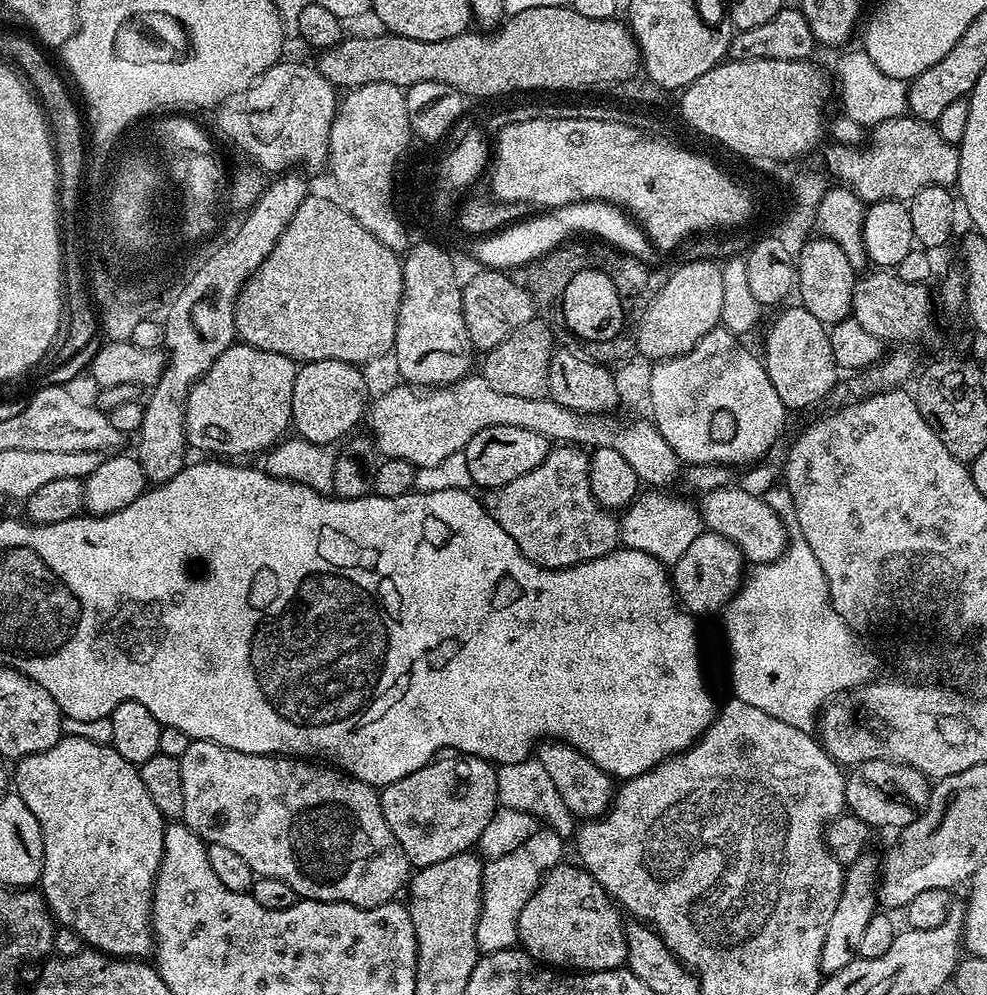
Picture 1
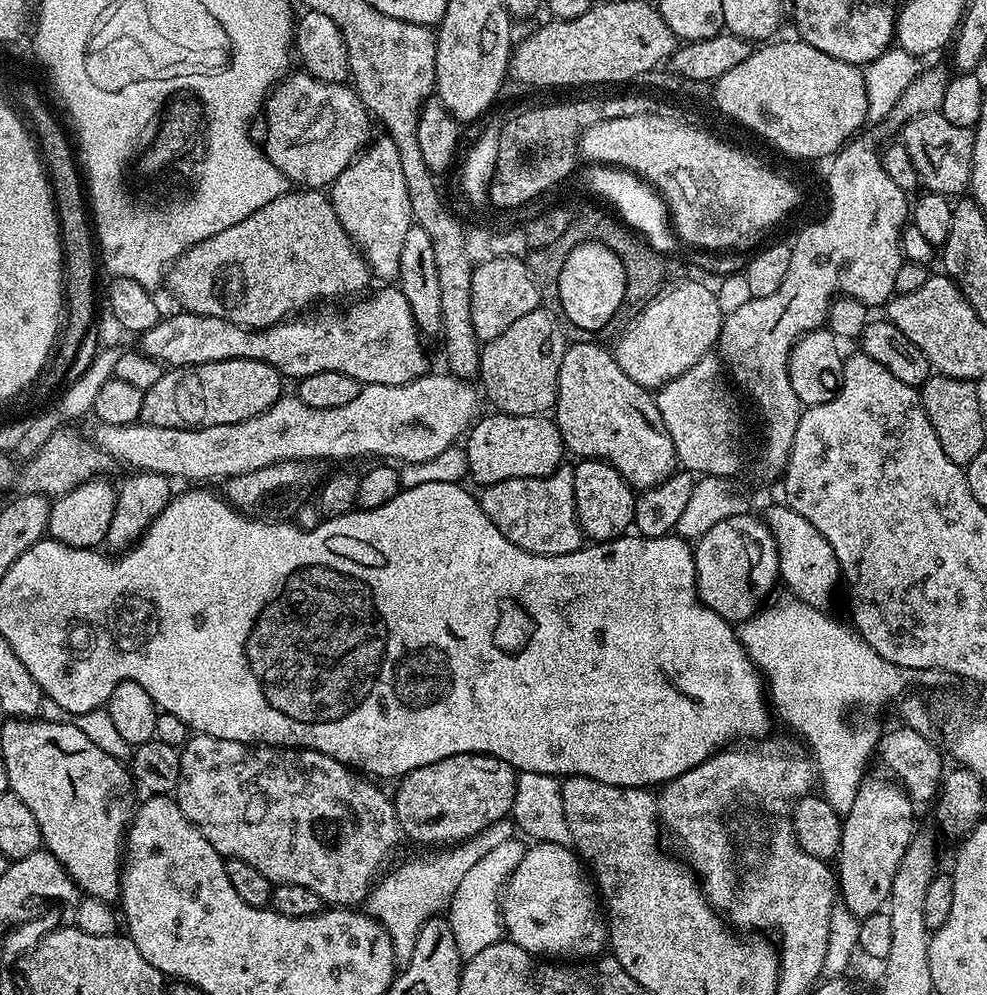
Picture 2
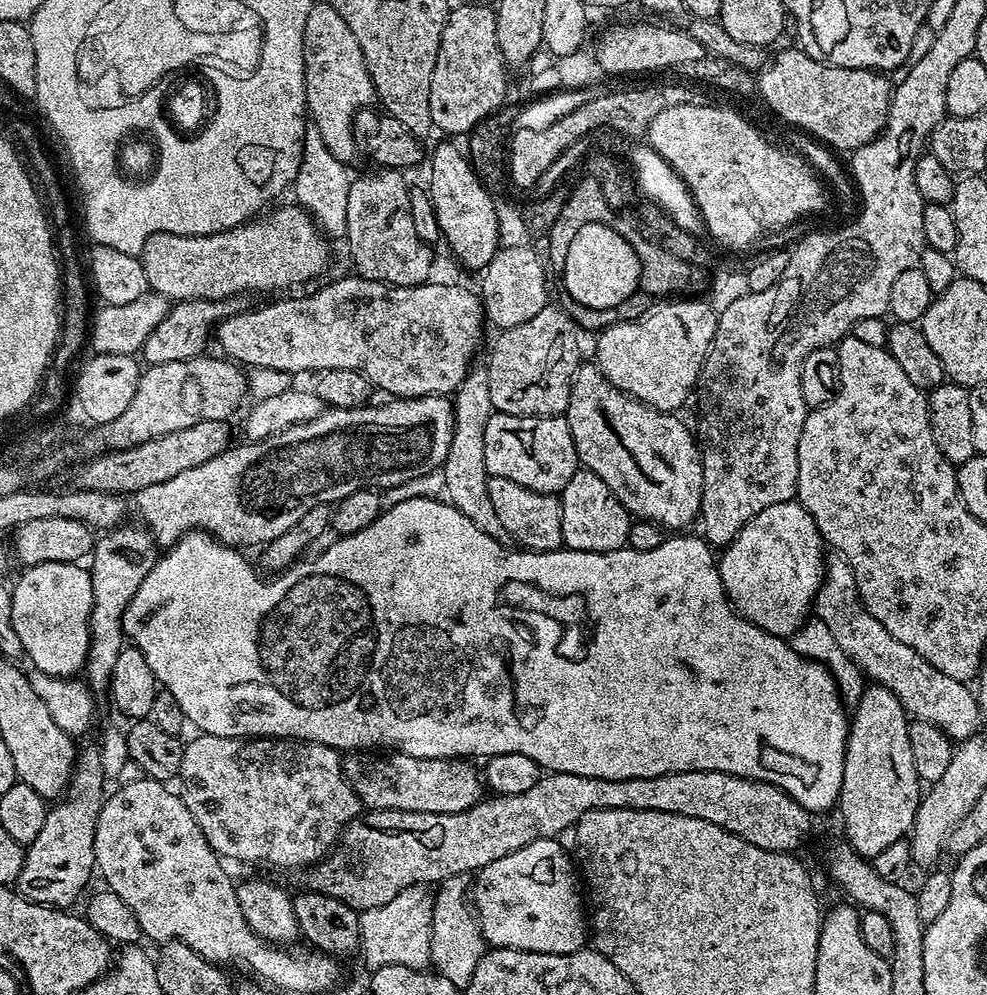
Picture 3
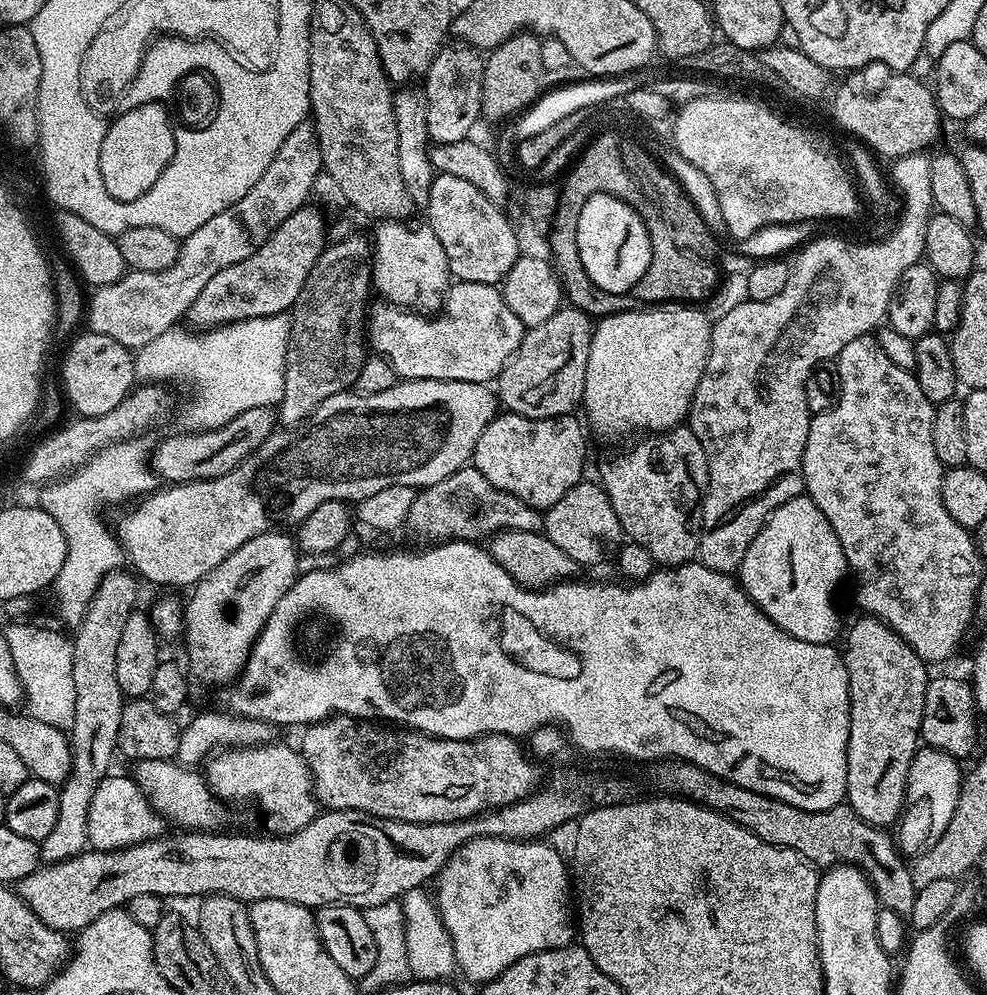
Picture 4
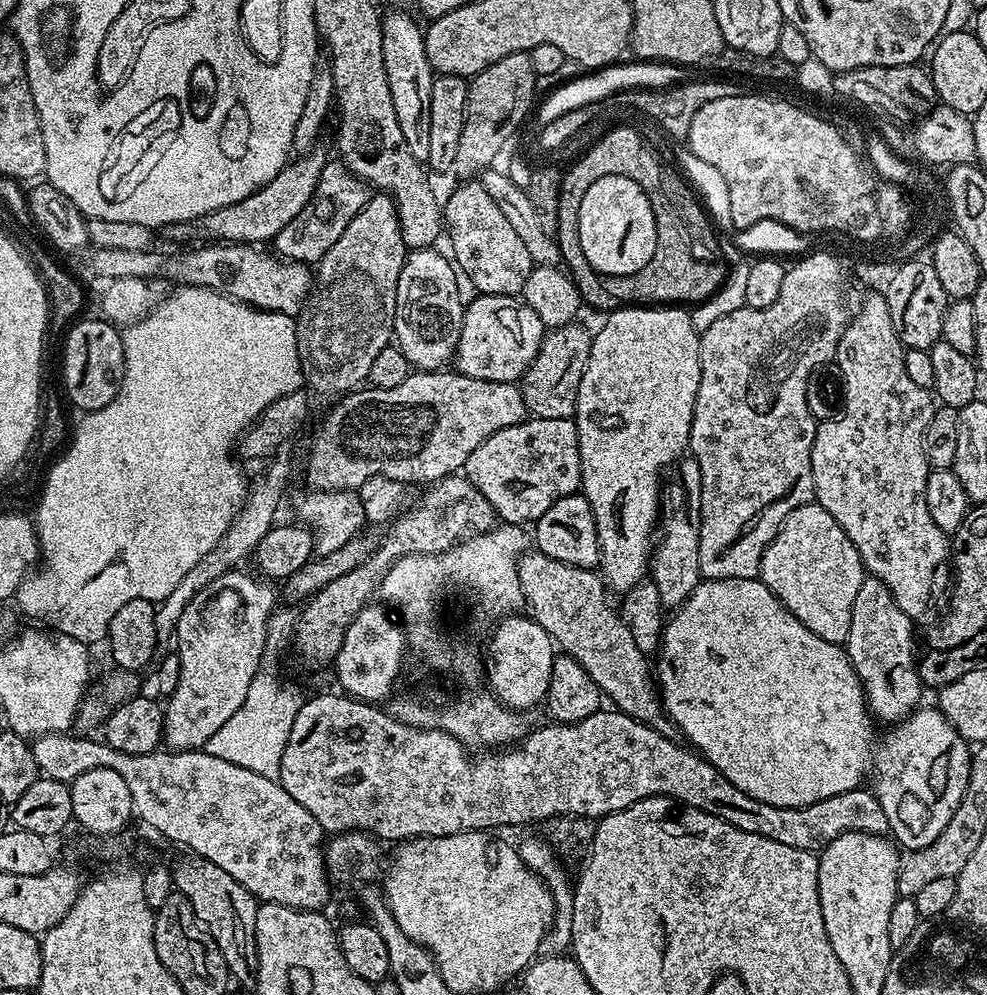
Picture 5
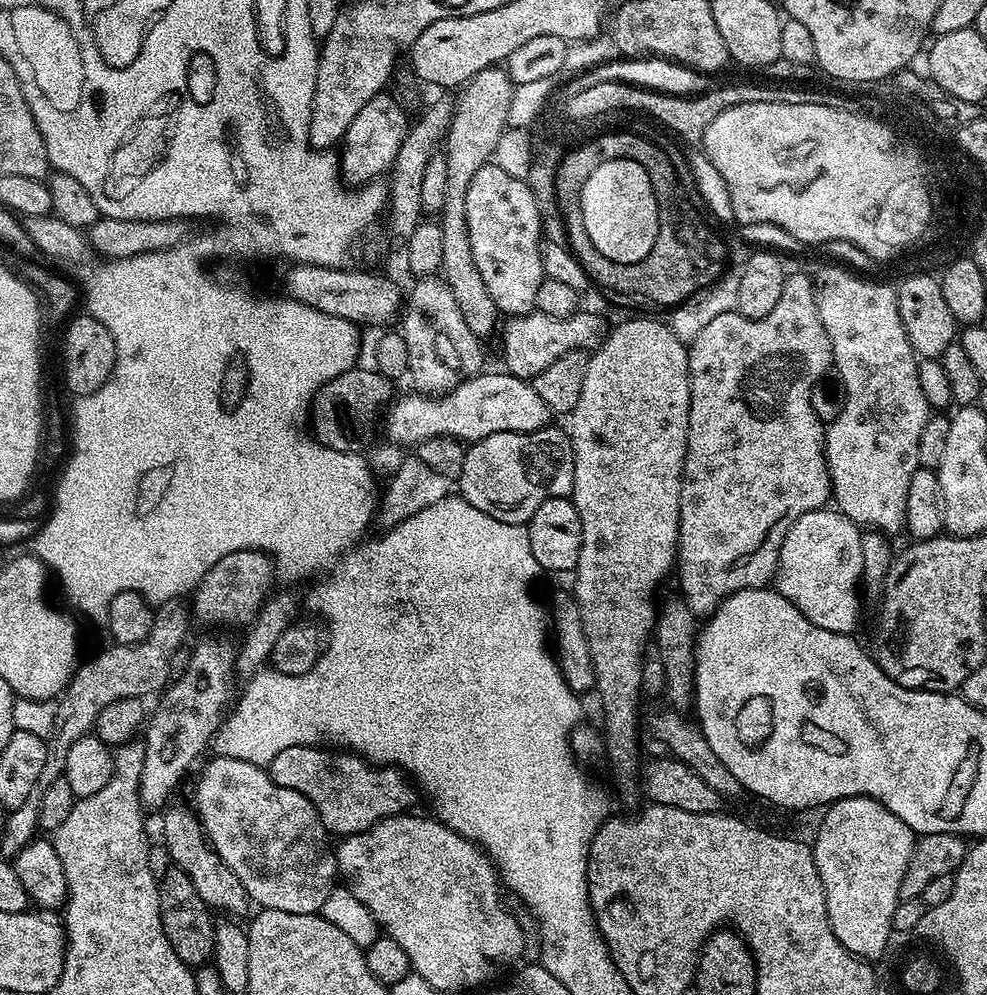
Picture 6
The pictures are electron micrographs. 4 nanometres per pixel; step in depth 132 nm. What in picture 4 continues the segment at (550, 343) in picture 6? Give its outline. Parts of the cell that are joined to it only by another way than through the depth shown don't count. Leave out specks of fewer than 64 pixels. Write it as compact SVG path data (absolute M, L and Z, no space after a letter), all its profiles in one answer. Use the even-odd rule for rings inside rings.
M461 280L444 294L444 303L435 314L412 312L387 302L373 303L366 316L366 340L375 355L388 361L400 380L453 380L488 384L495 381L508 360L518 350L526 331L524 323L506 306L504 295L495 284Z

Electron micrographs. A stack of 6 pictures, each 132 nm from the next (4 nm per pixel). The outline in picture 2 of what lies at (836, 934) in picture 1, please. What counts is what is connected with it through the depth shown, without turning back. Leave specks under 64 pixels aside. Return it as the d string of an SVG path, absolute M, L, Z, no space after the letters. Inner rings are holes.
M865 775L854 806L843 813L842 842L834 861L839 903L857 918L881 911L887 905L894 874L898 874L898 866L918 828L912 813L914 802L908 793L887 775L872 775Z

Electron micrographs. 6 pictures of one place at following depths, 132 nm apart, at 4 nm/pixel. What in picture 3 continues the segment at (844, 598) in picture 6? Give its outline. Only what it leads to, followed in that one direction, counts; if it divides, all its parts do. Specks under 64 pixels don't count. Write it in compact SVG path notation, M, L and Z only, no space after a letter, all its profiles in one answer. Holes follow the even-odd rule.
M793 498L766 506L718 556L721 586L728 602L754 626L791 638L809 619L826 571L826 545L814 518Z

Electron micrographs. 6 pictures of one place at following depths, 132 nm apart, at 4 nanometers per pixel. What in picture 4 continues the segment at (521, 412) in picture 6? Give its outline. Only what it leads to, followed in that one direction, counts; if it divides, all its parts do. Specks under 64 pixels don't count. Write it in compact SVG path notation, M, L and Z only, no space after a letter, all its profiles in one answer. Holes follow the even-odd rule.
M400 380L394 386L390 386L390 390L382 390L382 394L363 396L361 392L355 390L339 392L326 398L326 402L322 402L322 406L318 406L318 410L314 410L312 417L305 420L299 428L273 432L270 438L266 438L266 442L262 442L262 446L258 446L258 450L254 450L254 454L250 454L242 463L234 466L234 470L230 474L222 474L218 478L210 478L209 480L192 480L188 484L164 486L155 492L149 492L139 503L132 506L137 506L137 508L130 509L117 524L114 524L116 538L120 541L120 547L127 563L129 565L132 563L137 568L135 571L141 577L144 575L150 583L194 586L202 577L210 574L210 570L214 570L214 566L218 566L218 562L222 562L227 556L234 554L234 550L238 550L238 546L242 546L242 542L250 542L250 538L269 531L273 526L299 525L300 521L308 517L310 510L322 506L322 502L330 502L331 500L358 502L362 498L370 498L370 494L375 494L377 490L386 490L386 486L410 486L419 490L434 486L434 482L442 482L442 478L450 478L450 474L454 474L459 468L465 467L471 461L474 446L478 446L478 438L482 438L482 430L486 430L488 423L497 414L498 397L495 391L488 384L475 384L474 382Z

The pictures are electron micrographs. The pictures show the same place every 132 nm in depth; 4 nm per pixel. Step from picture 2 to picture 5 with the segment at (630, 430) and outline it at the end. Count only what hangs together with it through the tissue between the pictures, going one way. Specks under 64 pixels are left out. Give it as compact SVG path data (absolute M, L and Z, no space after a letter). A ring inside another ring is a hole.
M691 458L677 460L662 484L658 531L654 536L650 557L650 579L654 586L658 586L661 605L668 610L679 608L702 579L698 566L701 492L702 476L698 462Z

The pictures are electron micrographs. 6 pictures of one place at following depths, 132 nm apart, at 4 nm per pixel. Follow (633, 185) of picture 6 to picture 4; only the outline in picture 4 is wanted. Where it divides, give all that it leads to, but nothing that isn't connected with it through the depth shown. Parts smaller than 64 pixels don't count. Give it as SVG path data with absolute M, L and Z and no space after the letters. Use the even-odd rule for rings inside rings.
M599 192L588 199L582 214L578 214L578 254L590 282L603 292L621 297L635 289L652 257L653 233L628 204L631 203L627 199Z

